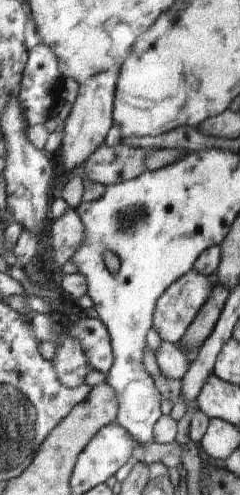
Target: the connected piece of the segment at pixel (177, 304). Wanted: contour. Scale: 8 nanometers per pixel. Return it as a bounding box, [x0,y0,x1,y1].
[153,271,213,345]

